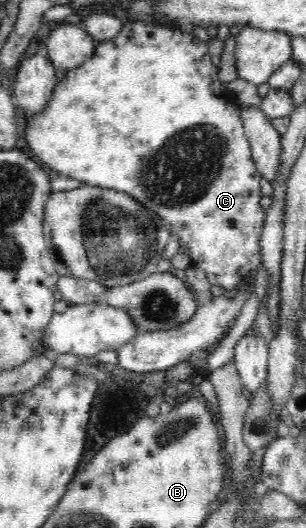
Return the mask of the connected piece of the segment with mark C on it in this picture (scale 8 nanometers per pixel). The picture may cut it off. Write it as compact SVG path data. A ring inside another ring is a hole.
M127 21L115 38L97 42L91 58L67 70L65 76L67 80L64 78L56 84L53 96L49 99L44 111L36 115L27 115L24 140L28 152L33 152L34 156L37 156L45 166L65 176L71 176L75 180L81 180L87 185L123 190L149 210L155 211L169 225L171 234L179 238L179 244L187 247L193 266L203 270L210 284L232 291L242 288L241 284L251 279L252 273L262 264L260 240L266 210L259 203L262 195L259 186L261 176L252 159L250 142L245 136L244 124L241 120L242 107L224 100L225 88L218 74L219 67L213 65L208 43L197 39L193 33L181 32L178 26L171 28L169 25Z

